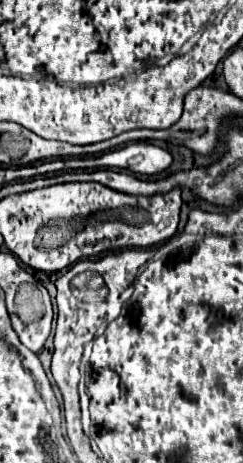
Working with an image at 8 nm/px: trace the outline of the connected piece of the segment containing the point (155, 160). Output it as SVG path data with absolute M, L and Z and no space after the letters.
M130 143L120 149L108 151L100 157L86 157L86 159L52 159L44 161L40 165L28 165L26 177L46 175L46 173L58 173L58 171L72 171L72 169L100 169L100 167L118 167L118 169L130 169L132 173L142 175L154 175L164 171L172 163L172 155L152 143Z

